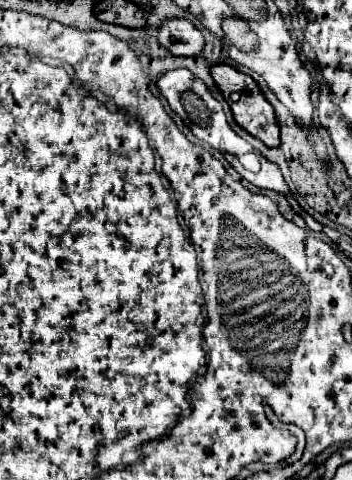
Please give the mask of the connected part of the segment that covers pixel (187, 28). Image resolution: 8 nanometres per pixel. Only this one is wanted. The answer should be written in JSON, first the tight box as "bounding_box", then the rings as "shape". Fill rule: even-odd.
{"bounding_box":[157,18,205,56],"shape":[[[183,18],[161,22],[157,38],[159,44],[165,46],[175,56],[197,56],[205,46],[199,28],[195,28],[189,20]]]}

